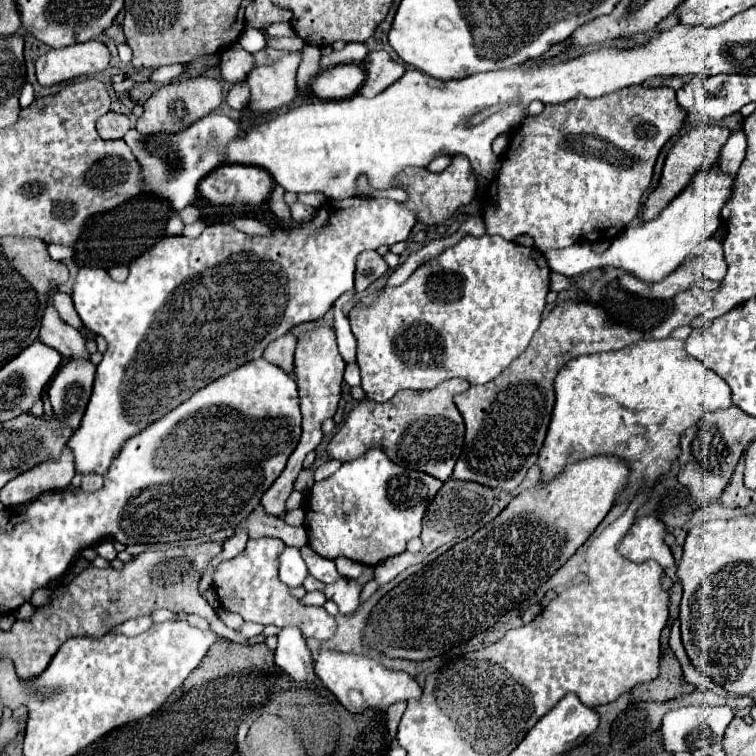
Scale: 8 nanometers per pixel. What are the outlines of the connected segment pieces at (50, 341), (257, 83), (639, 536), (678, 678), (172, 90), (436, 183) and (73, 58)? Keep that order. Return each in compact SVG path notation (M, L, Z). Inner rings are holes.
M47 305L47 311L43 315L41 325L41 343L53 347L59 351L65 359L89 359L89 351L85 349L85 339L81 333L69 325L65 325L59 317L53 305Z
M301 51L289 53L273 65L253 67L245 81L249 85L249 109L257 115L277 111L297 97L295 73L301 61Z
M639 517L625 533L625 537L617 543L617 551L633 563L653 559L663 569L669 569L675 565L675 561L671 549L665 543L665 535L667 527L663 521L657 517Z
M661 645L661 673L655 681L637 685L631 691L631 701L669 701L691 693L693 687L685 681L681 665L669 645Z
M195 77L195 79L187 79L187 81L175 81L175 83L161 87L147 99L145 111L137 119L135 129L145 137L155 135L155 133L179 133L181 129L187 129L189 125L193 125L197 119L213 113L221 101L223 101L221 85L215 79Z
M455 155L451 165L443 173L431 173L431 171L423 169L423 167L403 169L397 175L397 185L401 189L405 189L405 193L407 193L407 201L403 201L401 205L405 209L413 211L417 221L423 223L425 227L449 219L461 205L471 203L475 193L477 193L477 179L473 175L469 159L463 157L463 155Z
M85 41L63 49L51 49L37 59L37 81L43 87L51 87L63 81L71 81L81 75L105 71L109 65L109 49L101 41Z

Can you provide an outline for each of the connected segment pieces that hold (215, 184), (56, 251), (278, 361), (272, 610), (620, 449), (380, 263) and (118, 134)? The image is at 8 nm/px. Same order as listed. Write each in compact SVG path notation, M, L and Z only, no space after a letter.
M219 165L217 169L213 169L209 173L209 177L205 177L199 183L199 195L201 199L205 199L217 213L221 211L221 207L259 207L261 203L265 203L271 195L273 189L273 179L265 169L257 169L257 167L247 167L247 165Z
M50 244L48 245L47 250L50 257L56 261L72 259L74 256L74 249L71 246Z
M287 333L285 337L279 337L277 341L273 341L265 353L263 353L263 359L281 367L285 373L289 373L293 369L293 353L295 353L295 347L297 347L297 339Z
M259 537L249 539L247 547L235 555L233 559L221 561L213 571L213 589L219 597L219 603L223 609L237 613L243 617L243 621L261 623L261 625L277 625L277 627L289 627L297 625L305 637L315 637L319 641L325 641L333 637L337 623L335 617L325 611L325 607L307 607L301 603L301 599L291 595L291 589L279 581L277 577L277 555L285 543L275 537Z
M687 325L675 329L671 337L661 341L643 339L637 345L619 351L575 357L573 361L569 361L569 365L561 369L561 373L555 379L555 393L557 393L555 409L537 461L537 465L541 467L541 483L547 483L559 473L563 473L565 465L569 463L577 463L581 459L595 455L619 457L625 459L631 471L627 489L623 489L623 493L617 495L615 505L619 505L633 499L641 489L657 485L657 481L669 473L671 463L679 457L681 433L687 427L695 425L699 419L703 419L707 413L717 409L727 409L733 405L729 385L721 377L717 377L717 373L701 365L701 361L685 353L683 341L679 339L687 339L691 331L693 327Z
M365 251L357 257L357 269L355 269L355 291L365 291L373 281L377 281L381 275L387 273L387 263L381 259L377 251Z
M105 113L97 121L97 133L101 139L121 139L129 131L129 117L121 113Z

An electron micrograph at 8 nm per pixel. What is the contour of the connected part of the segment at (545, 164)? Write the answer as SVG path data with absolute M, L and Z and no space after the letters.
M633 85L633 87L625 87L619 89L615 93L607 93L601 95L597 99L587 99L587 97L573 97L571 101L565 103L557 103L557 105L547 105L545 111L539 117L531 117L527 119L509 139L509 149L503 155L501 161L501 171L495 179L495 183L488 191L488 202L491 199L490 207L483 207L483 219L487 225L487 233L489 235L499 235L507 241L513 241L519 235L531 235L535 239L535 247L545 253L549 249L563 249L563 247L571 247L573 243L595 243L595 241L611 241L615 239L621 229L627 227L627 223L637 215L639 205L641 205L641 195L643 191L649 187L651 177L653 177L653 165L657 161L659 151L663 149L663 145L679 133L679 129L685 123L685 109L677 103L675 99L675 91L671 87L657 87L657 89L643 89L641 85Z

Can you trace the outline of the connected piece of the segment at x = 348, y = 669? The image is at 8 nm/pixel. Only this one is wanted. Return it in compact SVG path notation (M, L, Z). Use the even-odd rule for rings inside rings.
M321 651L315 659L315 673L321 683L337 697L337 701L351 713L367 709L387 709L397 701L421 697L421 687L413 677L403 671L391 671L365 655L347 655L339 651Z

